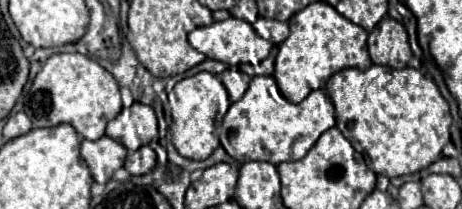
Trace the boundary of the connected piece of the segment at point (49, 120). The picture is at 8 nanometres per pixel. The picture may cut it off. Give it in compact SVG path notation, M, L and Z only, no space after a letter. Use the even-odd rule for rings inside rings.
M54 54L46 60L36 74L30 92L24 98L24 112L36 128L72 124L74 130L86 140L104 136L106 124L122 110L120 86L114 76L104 70L96 60L84 54Z

